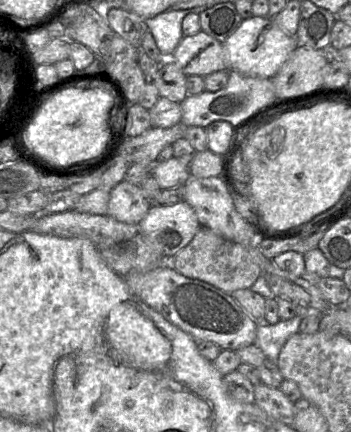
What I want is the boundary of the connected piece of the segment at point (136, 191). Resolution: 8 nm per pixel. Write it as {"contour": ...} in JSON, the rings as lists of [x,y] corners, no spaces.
{"contour":[[[124,179],[110,191],[107,214],[124,223],[139,224],[151,207],[141,188]]]}

